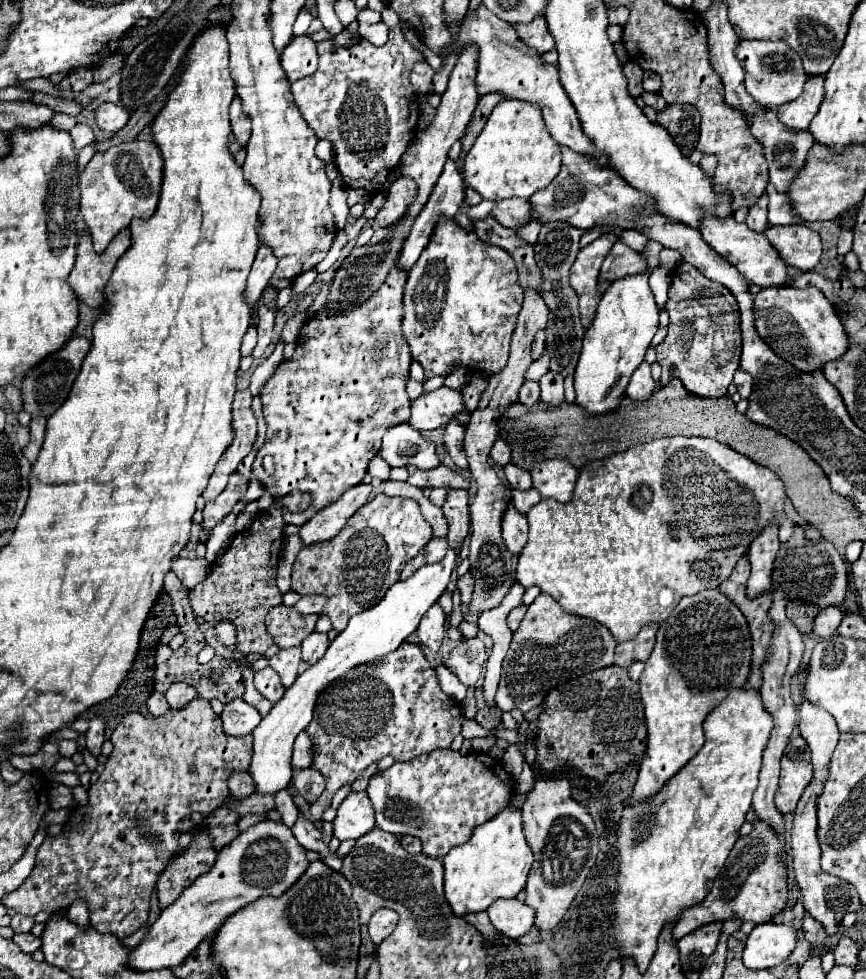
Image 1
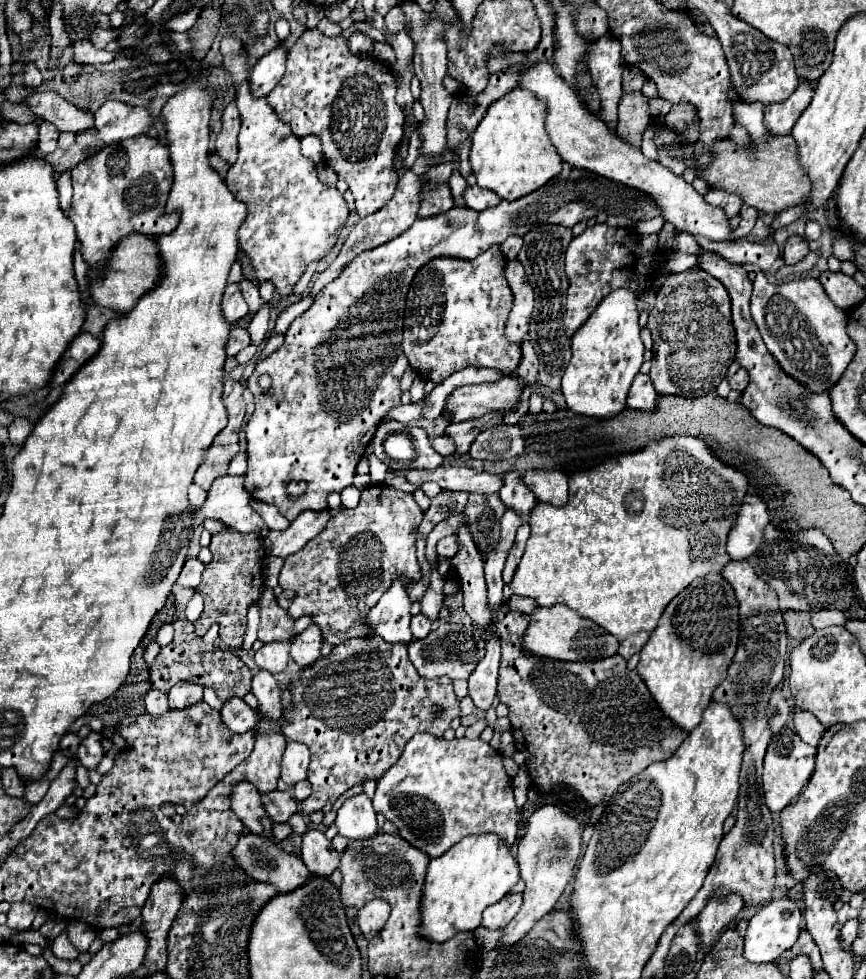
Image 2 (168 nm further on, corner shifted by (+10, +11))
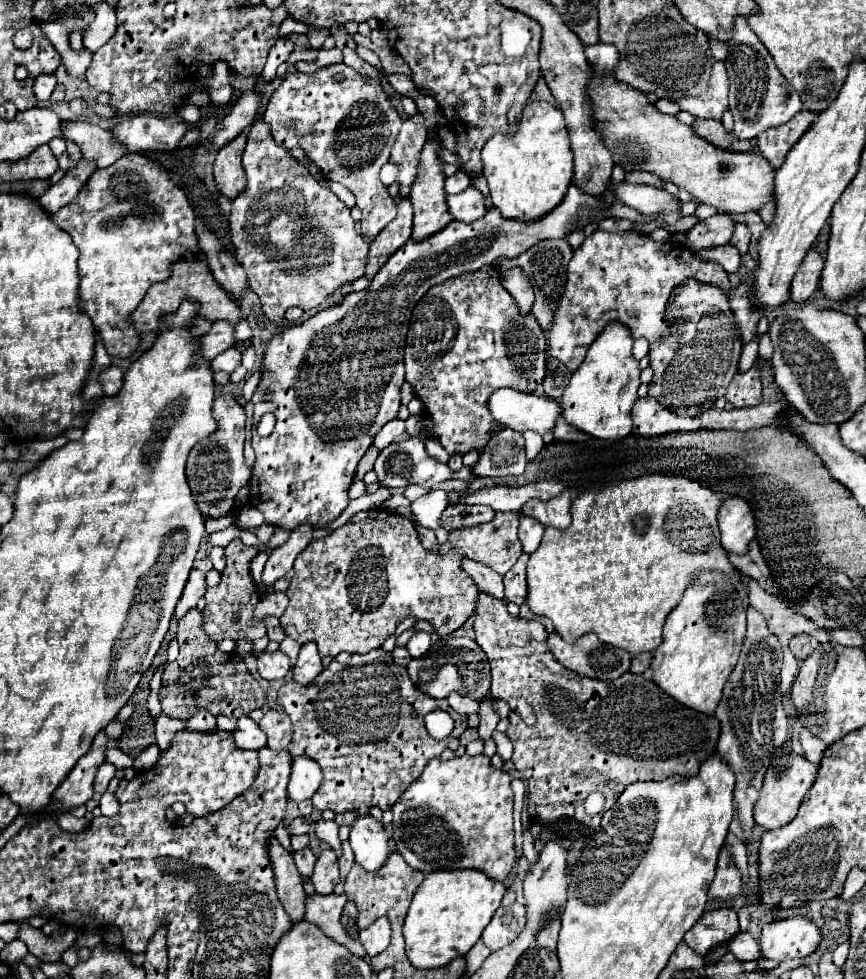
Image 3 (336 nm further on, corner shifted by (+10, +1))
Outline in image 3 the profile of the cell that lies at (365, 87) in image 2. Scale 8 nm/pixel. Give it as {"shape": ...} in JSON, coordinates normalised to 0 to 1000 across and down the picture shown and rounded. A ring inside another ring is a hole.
{"shape":[[[400,65],[370,69],[363,76],[339,74],[333,76],[323,90],[316,94],[303,123],[307,123],[307,127],[312,129],[312,137],[321,149],[349,151],[379,184],[395,188],[409,198],[411,210],[418,215],[418,239],[432,243],[448,231],[448,227],[457,223],[460,215],[446,190],[439,186],[439,172],[450,163],[450,153],[464,129],[464,121],[460,118],[436,84],[416,78]]]}

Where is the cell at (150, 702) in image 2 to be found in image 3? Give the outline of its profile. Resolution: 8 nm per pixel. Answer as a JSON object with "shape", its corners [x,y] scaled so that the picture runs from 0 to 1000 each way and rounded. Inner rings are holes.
{"shape":[[[187,729],[180,735],[180,760],[185,766],[194,766],[196,758],[201,758],[201,750],[215,746],[215,740],[210,735],[201,735],[201,733],[192,733],[192,729]]]}

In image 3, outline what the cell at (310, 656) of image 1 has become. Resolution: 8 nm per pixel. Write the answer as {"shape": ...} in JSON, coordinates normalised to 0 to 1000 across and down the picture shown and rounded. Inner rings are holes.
{"shape":[[[356,656],[349,660],[344,676],[339,680],[339,695],[349,701],[356,701],[358,697],[365,695],[365,691],[374,684],[372,676],[370,676],[370,668],[363,660],[363,656]]]}

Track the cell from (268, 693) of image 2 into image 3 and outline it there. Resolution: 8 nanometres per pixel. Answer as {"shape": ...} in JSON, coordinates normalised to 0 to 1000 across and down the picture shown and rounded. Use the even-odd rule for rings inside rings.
{"shape":[[[309,725],[300,735],[300,744],[309,752],[309,764],[333,766],[337,754],[337,737],[326,725]]]}

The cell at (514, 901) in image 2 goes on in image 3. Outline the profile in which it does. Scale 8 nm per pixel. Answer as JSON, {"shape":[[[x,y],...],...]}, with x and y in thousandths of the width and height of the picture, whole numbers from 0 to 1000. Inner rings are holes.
{"shape":[[[594,921],[584,927],[573,930],[570,938],[566,940],[566,944],[557,954],[557,960],[568,972],[573,972],[584,964],[594,962],[594,958],[598,958],[605,946],[607,946],[607,925],[600,921]]]}

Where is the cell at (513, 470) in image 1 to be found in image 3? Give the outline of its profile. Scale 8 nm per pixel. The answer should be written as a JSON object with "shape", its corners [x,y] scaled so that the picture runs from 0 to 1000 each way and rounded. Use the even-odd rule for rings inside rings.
{"shape":[[[600,525],[598,550],[600,550],[603,562],[605,562],[607,566],[614,566],[614,564],[624,558],[626,545],[628,545],[628,537],[624,537],[617,529],[610,529],[610,527],[603,527],[603,525]]]}

